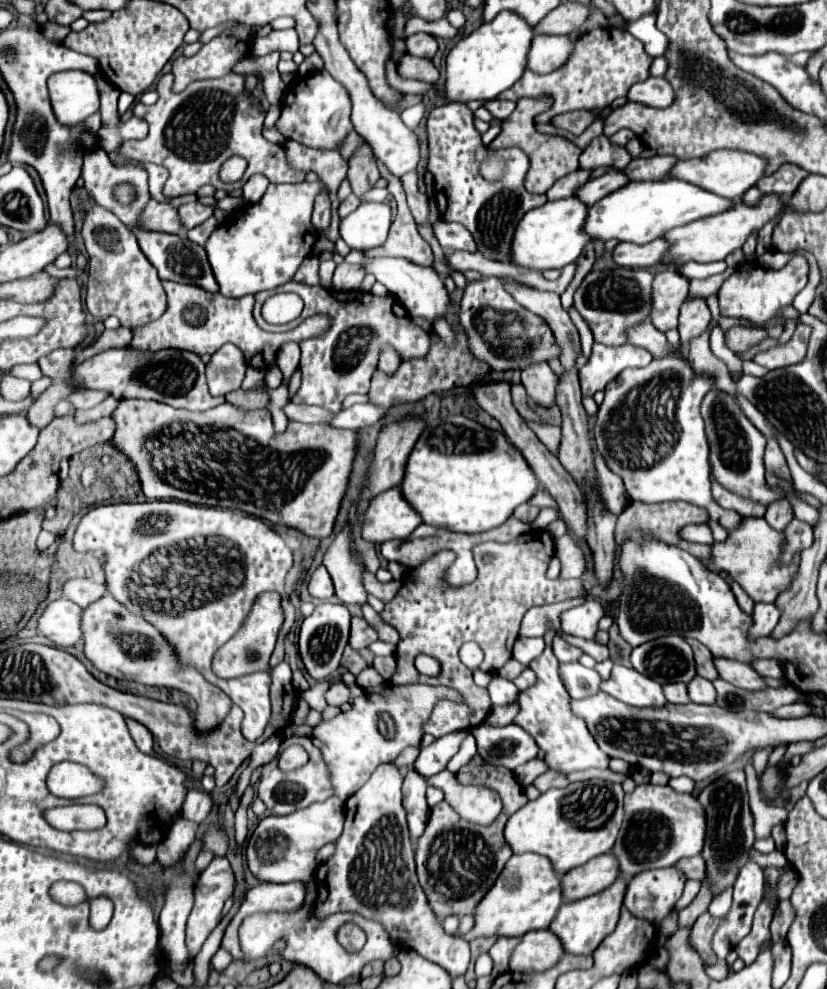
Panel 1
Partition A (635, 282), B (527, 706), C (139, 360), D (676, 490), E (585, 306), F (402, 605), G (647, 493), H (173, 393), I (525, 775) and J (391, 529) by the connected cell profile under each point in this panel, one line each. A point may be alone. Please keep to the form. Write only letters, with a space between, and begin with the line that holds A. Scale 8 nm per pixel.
A E
B
C H
D G
F
I
J

